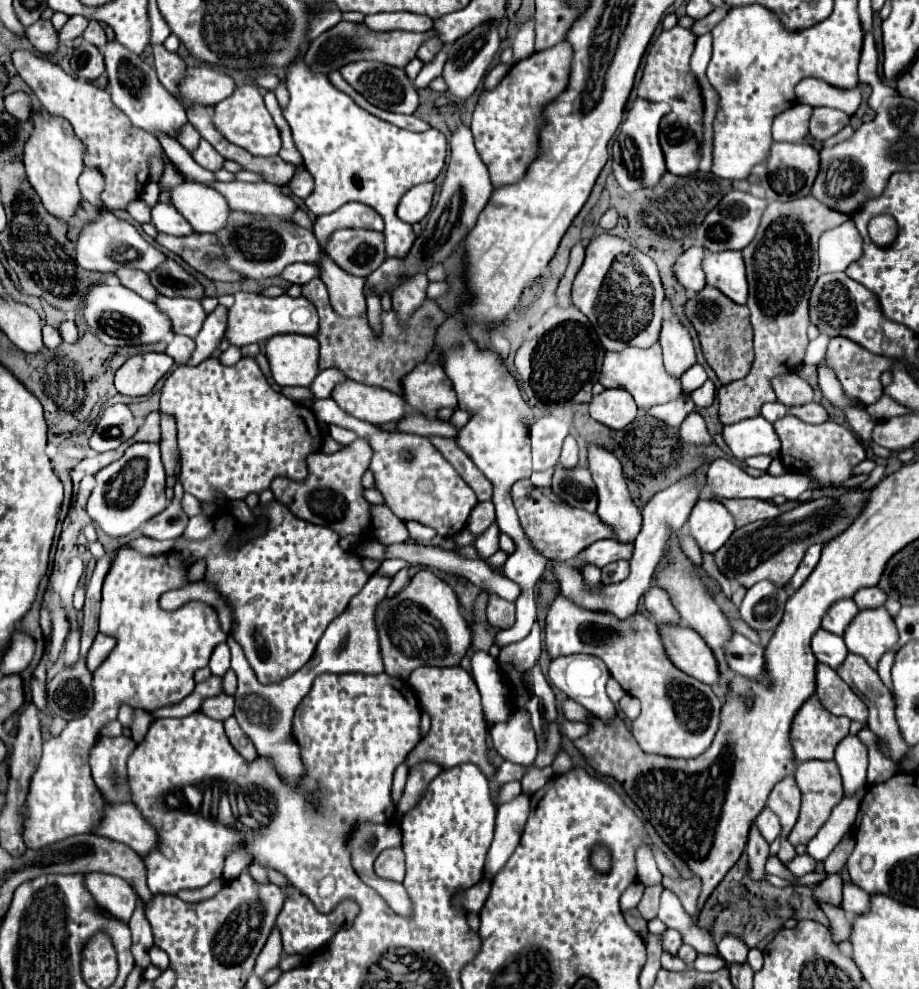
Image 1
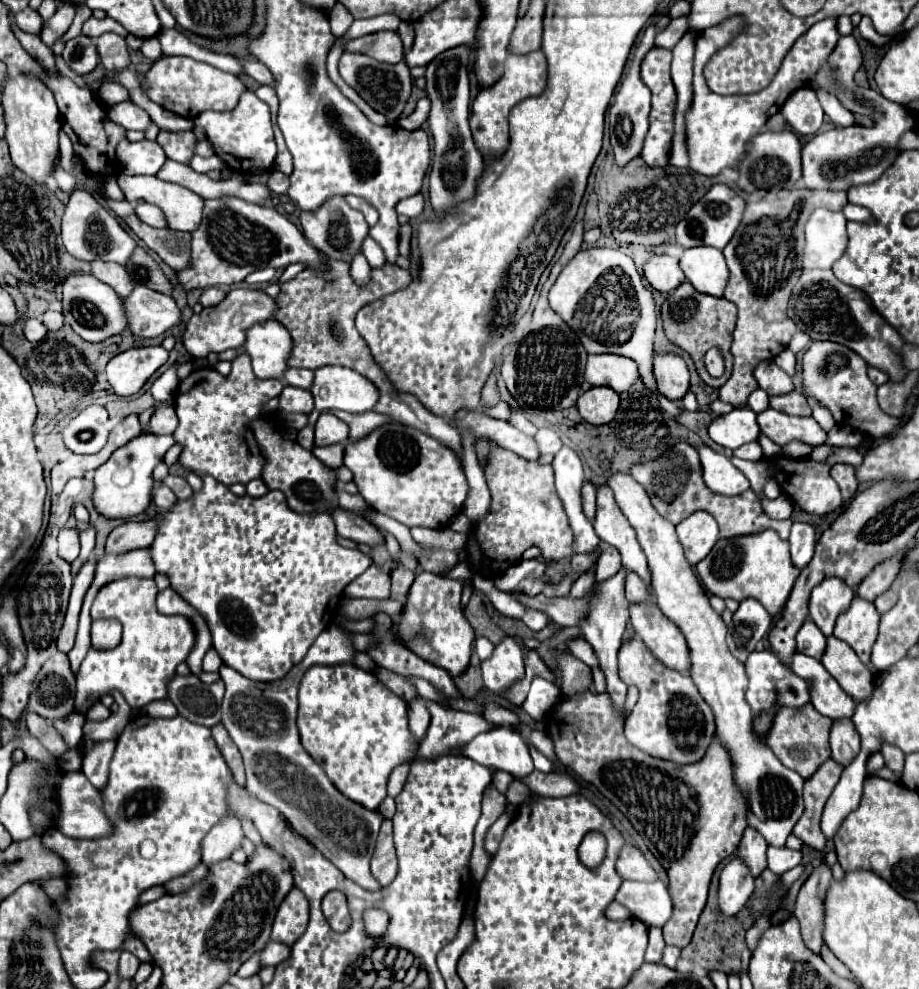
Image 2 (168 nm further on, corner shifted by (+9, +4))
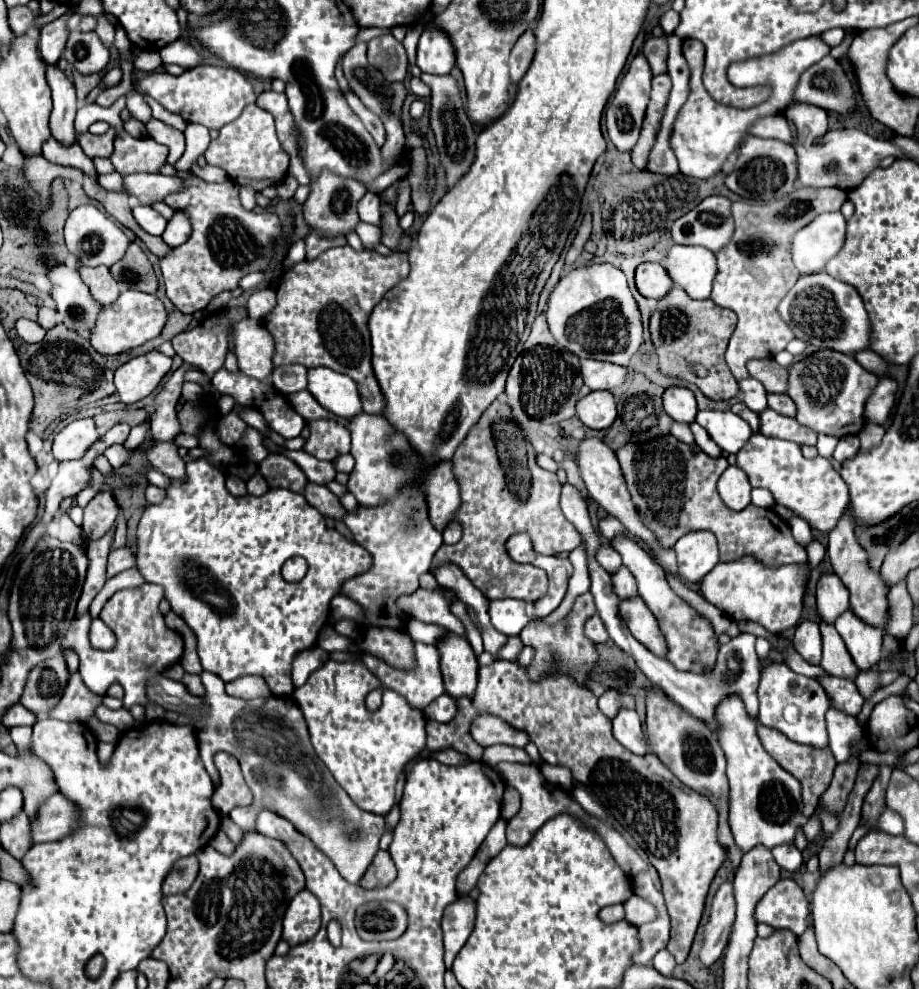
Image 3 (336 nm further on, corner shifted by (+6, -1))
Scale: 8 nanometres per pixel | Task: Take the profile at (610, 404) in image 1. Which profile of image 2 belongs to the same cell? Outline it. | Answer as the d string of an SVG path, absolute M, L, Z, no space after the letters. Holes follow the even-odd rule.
M591 388L583 392L577 400L577 410L581 418L593 426L609 424L615 418L615 412L619 408L619 394L615 394L611 388Z

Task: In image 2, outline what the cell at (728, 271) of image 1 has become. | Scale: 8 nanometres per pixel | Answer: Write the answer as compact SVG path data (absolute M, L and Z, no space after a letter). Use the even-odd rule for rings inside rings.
M709 246L687 248L679 260L679 266L695 290L709 296L723 296L729 270L721 250L713 250Z

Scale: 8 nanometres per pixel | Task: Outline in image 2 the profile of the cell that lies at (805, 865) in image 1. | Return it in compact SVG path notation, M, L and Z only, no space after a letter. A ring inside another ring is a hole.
M769 846L767 862L769 862L769 870L773 870L775 874L783 874L783 872L795 868L801 862L801 852L799 850L789 850L789 848Z

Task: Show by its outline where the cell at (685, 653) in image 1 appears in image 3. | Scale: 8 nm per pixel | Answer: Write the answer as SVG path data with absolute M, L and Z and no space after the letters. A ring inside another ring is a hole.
M640 597L624 599L620 603L620 613L628 623L632 635L640 643L644 643L644 647L648 647L658 657L668 655L668 643L664 641L664 633L660 631L660 625L656 623L652 611L648 611L648 605Z

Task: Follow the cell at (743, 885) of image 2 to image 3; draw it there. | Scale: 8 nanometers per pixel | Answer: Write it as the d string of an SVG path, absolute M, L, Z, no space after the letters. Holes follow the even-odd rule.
M726 881L720 885L720 889L714 897L710 921L704 929L704 943L702 943L702 951L700 951L700 959L704 965L714 965L722 957L722 953L728 945L728 937L730 937L734 919L736 919L734 891L732 891L732 883Z

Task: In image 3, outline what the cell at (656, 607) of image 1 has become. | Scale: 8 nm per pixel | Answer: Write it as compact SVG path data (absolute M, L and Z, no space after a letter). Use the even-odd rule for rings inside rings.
M620 567L620 571L616 571L616 575L612 575L612 585L620 599L632 599L638 595L636 579L626 567Z

